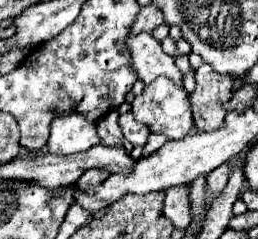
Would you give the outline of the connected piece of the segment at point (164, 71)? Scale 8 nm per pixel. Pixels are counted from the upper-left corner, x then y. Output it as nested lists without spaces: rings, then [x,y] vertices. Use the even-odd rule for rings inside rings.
[[[151,32],[129,34],[125,44],[127,44],[129,56],[131,56],[131,68],[135,70],[139,80],[149,84],[157,76],[167,76],[181,86],[183,74],[175,66],[173,56],[167,56],[161,50],[161,44],[151,36]]]

